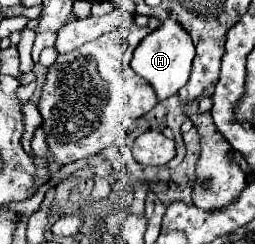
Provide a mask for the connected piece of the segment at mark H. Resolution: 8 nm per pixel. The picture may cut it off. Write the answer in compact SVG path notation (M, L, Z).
M165 19L159 23L157 29L153 29L135 49L131 67L135 73L139 73L147 83L153 85L159 101L175 95L183 85L189 81L191 61L195 57L195 45L193 39L187 35L187 31L181 27L181 23L175 23L173 19Z

